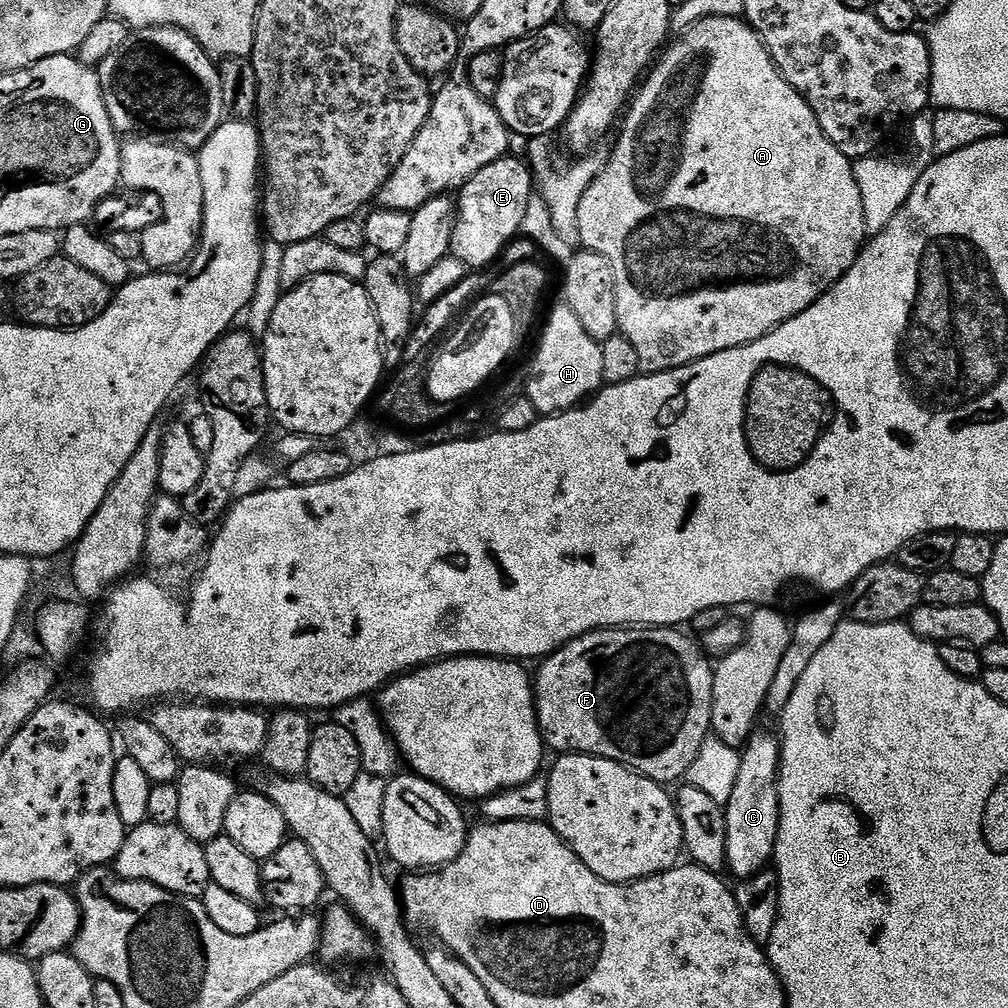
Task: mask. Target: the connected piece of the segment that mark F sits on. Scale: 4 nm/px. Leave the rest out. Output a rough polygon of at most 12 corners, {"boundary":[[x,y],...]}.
{"boundary":[[672,626],[598,628],[534,672],[556,754],[672,786],[714,664]]}

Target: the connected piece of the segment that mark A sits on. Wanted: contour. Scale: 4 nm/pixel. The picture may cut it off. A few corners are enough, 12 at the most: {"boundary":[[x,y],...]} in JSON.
{"boundary":[[734,16],[667,45],[578,202],[641,373],[746,346],[866,244]]}

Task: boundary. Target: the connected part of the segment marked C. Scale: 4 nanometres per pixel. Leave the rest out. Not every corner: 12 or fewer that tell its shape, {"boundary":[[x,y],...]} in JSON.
{"boundary":[[757,730],[723,805],[727,871],[773,863],[780,829],[779,735]]}

